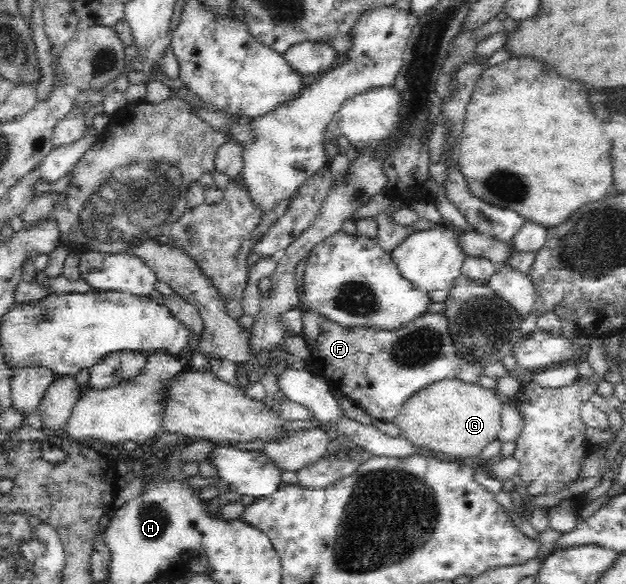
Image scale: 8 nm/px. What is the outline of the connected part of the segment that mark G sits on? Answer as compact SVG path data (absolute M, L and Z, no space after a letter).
M445 379L410 396L393 423L400 429L399 434L416 447L455 456L461 461L479 456L484 446L497 439L502 405L496 392L482 388L478 383Z

